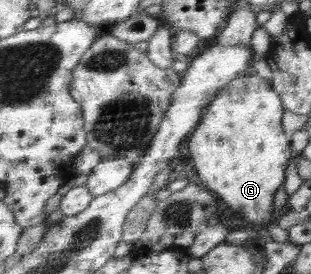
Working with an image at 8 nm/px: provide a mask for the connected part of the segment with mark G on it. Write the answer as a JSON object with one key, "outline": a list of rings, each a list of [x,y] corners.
{"outline":[[[259,75],[237,78],[222,89],[218,98],[211,103],[197,129],[189,137],[189,155],[192,160],[192,175],[213,191],[231,210],[254,224],[256,230],[266,228],[272,239],[293,243],[290,230],[283,229],[278,220],[273,220],[273,209],[277,194],[287,181],[287,165],[293,157],[291,133],[284,126],[286,109],[284,99],[274,87],[274,82]]]}

